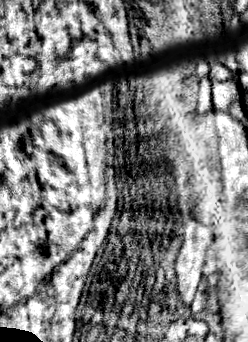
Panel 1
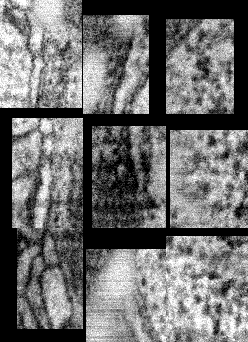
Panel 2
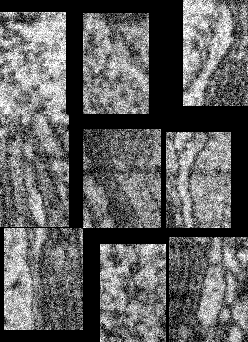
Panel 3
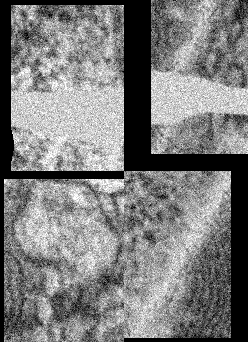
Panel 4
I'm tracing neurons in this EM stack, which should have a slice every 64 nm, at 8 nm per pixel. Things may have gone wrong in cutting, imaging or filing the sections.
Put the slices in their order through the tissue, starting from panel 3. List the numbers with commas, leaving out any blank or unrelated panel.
3, 2, 1, 4

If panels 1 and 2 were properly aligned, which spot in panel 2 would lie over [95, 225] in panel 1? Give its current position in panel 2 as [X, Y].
[146, 313]

